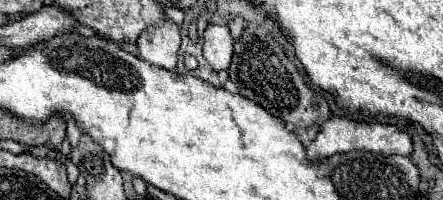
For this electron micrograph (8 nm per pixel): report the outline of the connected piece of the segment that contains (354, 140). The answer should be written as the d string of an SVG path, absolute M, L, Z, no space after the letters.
M330 117L316 139L306 147L306 157L310 161L326 159L336 153L350 153L350 151L368 151L368 153L378 153L378 155L404 155L408 157L412 153L412 139L408 133L398 131L392 125L382 125L382 123L356 123L348 117Z

